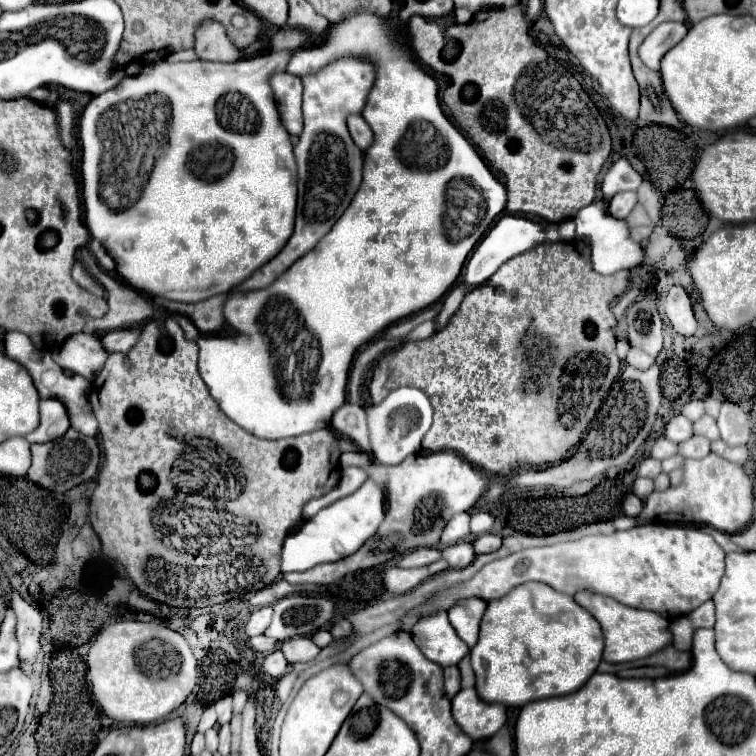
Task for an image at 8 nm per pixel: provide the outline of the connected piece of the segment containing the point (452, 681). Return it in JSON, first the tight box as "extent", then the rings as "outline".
{"extent":[444,666,460,698],"outline":[[[446,666],[444,668],[444,684],[446,684],[446,694],[452,698],[460,690],[460,672],[456,666]]]}

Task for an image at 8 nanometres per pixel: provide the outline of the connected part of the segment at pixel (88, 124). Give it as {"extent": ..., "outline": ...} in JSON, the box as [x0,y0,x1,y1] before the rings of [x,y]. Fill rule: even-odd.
{"extent":[80,50,296,302],"outline":[[[282,50],[282,52],[270,52],[270,54],[264,54],[264,56],[256,56],[256,58],[248,58],[248,60],[238,60],[238,62],[232,62],[232,64],[222,64],[222,62],[204,62],[204,60],[194,60],[194,62],[176,62],[176,64],[170,64],[166,60],[160,60],[160,62],[154,62],[154,64],[146,64],[144,72],[140,72],[138,76],[126,76],[116,88],[100,94],[100,96],[94,96],[90,100],[90,104],[86,106],[86,114],[82,114],[80,118],[80,140],[82,140],[82,194],[84,194],[84,208],[86,208],[86,226],[92,234],[92,238],[100,240],[104,244],[104,248],[108,250],[108,254],[116,260],[116,270],[118,274],[128,280],[134,288],[140,288],[140,290],[146,290],[154,296],[162,296],[162,298],[170,298],[170,300],[176,300],[176,302],[200,302],[200,300],[206,300],[214,294],[226,294],[230,290],[234,290],[238,284],[242,284],[254,270],[258,270],[260,266],[264,266],[266,262],[270,262],[270,258],[274,258],[274,254],[278,254],[278,250],[282,250],[282,246],[288,242],[288,238],[292,236],[292,230],[294,230],[294,212],[296,212],[296,160],[294,160],[294,154],[292,154],[292,142],[290,142],[290,136],[286,132],[286,128],[282,126],[282,120],[280,120],[280,114],[278,114],[278,108],[276,108],[276,102],[274,102],[274,92],[272,92],[272,86],[270,86],[270,78],[276,74],[276,72],[284,72],[286,70],[286,64],[290,60],[290,52],[288,50]]]}

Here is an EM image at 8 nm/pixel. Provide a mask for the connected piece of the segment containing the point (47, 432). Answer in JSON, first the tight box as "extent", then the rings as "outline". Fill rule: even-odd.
{"extent":[26,400,70,442],"outline":[[[58,400],[40,402],[40,426],[26,436],[28,442],[50,442],[60,438],[70,428],[70,418],[66,408]]]}

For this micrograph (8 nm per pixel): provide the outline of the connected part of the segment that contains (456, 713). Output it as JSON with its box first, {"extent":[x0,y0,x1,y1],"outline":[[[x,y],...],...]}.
{"extent":[452,688,506,740],"outline":[[[462,688],[452,698],[452,716],[472,740],[484,740],[502,728],[506,722],[506,708],[480,700],[474,688]]]}

